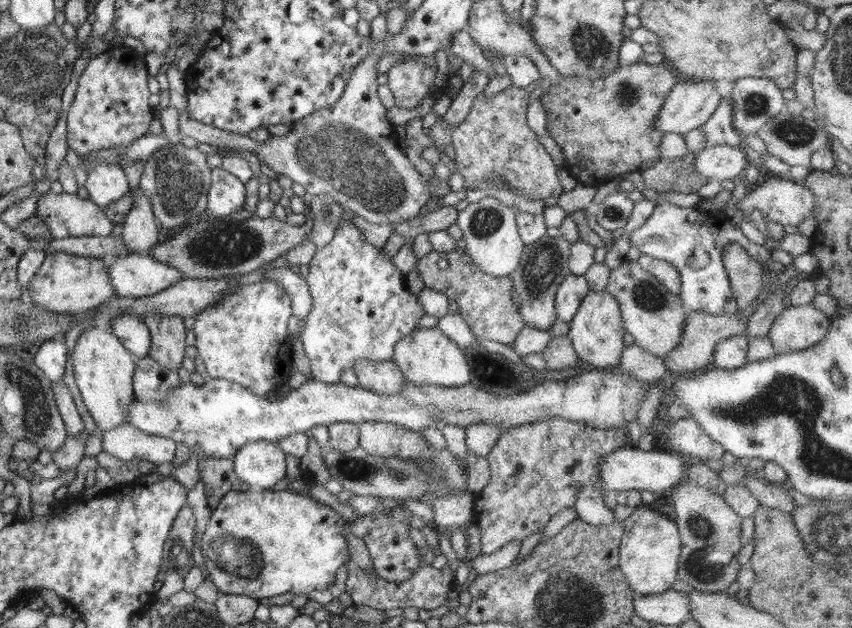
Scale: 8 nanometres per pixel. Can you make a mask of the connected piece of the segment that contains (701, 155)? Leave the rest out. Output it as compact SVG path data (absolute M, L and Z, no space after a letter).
M728 145L706 146L695 153L696 170L709 180L734 180L750 164L745 151Z

